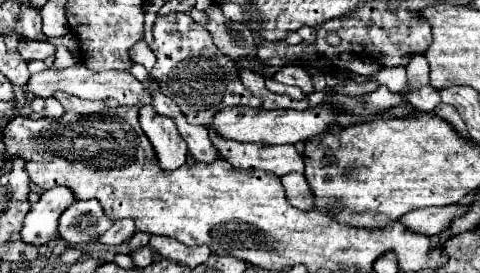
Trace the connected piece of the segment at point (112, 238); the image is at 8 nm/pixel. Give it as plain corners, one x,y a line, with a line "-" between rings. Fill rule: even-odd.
123,218
123,220
117,220
105,234
101,234
99,242
107,246
119,246
127,242
133,234
135,234
135,224
131,222
131,218

